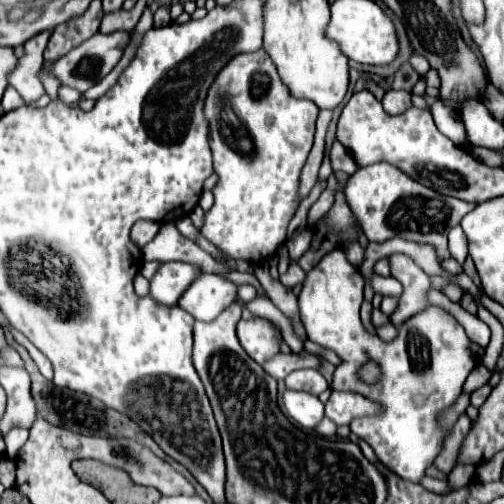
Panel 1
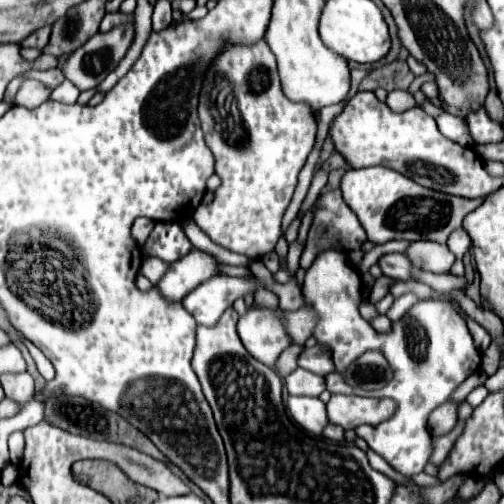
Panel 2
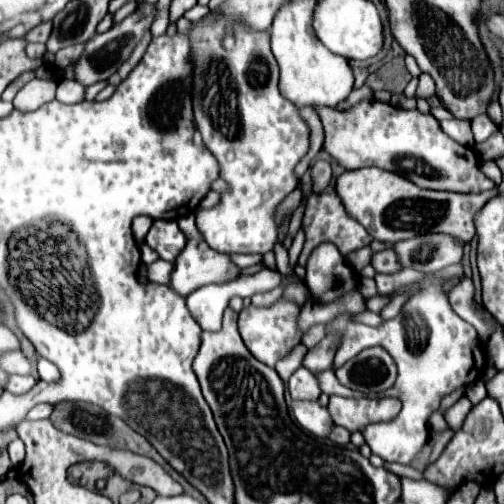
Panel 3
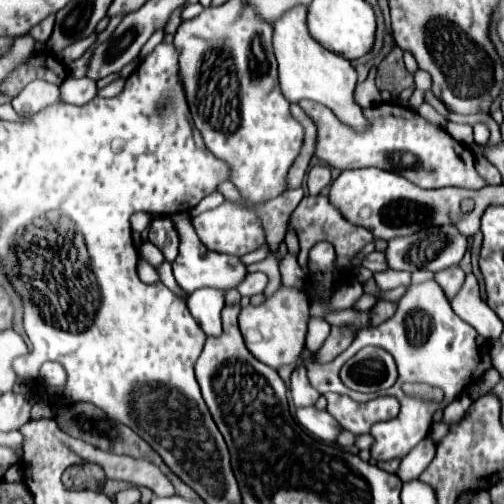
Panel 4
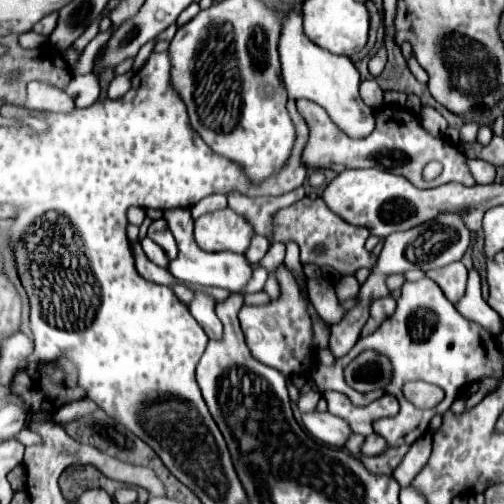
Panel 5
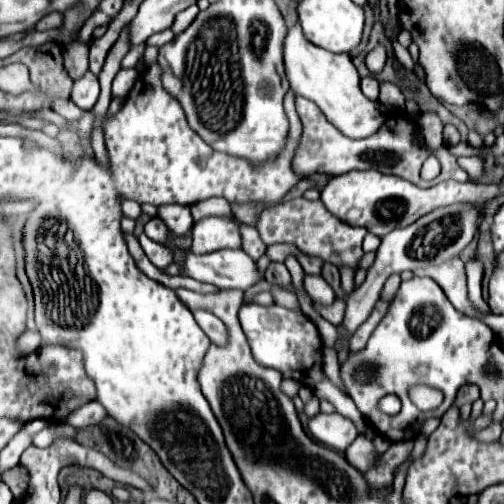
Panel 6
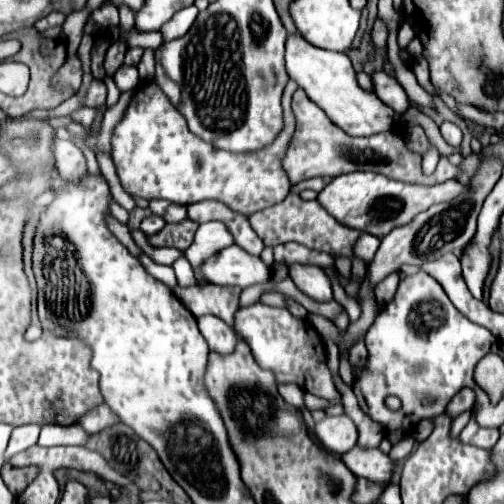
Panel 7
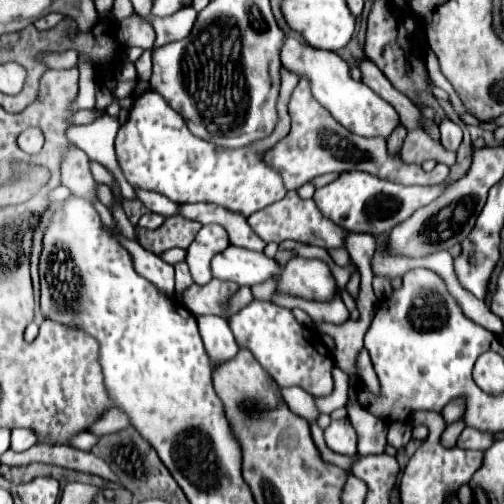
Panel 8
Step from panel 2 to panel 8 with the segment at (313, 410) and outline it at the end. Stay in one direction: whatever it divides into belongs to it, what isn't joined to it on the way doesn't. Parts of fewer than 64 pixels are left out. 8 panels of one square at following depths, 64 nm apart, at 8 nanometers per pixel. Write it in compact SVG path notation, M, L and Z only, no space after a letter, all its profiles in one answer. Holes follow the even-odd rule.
M348 418L332 420L330 426L324 428L324 438L332 452L356 454L356 430Z

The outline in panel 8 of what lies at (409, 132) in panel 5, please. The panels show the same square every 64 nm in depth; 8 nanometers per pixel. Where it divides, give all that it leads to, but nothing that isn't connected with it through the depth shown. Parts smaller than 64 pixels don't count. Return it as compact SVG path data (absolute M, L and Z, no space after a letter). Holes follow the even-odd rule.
M300 80L296 90L290 98L290 116L292 116L292 130L290 136L286 136L276 148L272 148L272 164L280 168L280 174L284 176L284 186L288 190L298 190L302 184L310 182L316 176L328 174L328 172L348 172L348 170L364 170L374 176L394 180L400 184L440 184L448 178L450 166L436 164L432 172L424 172L418 164L408 164L400 158L400 152L390 154L386 138L360 138L352 132L348 132L344 126L340 126L324 106L320 106L308 88L306 80Z

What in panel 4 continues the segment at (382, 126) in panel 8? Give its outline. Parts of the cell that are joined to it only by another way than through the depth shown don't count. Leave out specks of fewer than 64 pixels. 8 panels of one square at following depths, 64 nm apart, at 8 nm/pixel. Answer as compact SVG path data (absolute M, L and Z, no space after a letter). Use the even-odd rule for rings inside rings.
M296 6L286 10L276 22L274 22L274 54L280 68L280 88L284 98L288 98L292 104L298 104L300 100L312 100L320 102L346 124L352 128L366 128L366 118L362 116L362 108L354 102L354 86L356 86L356 70L352 64L332 54L330 50L322 48L308 32L306 26L308 6Z

